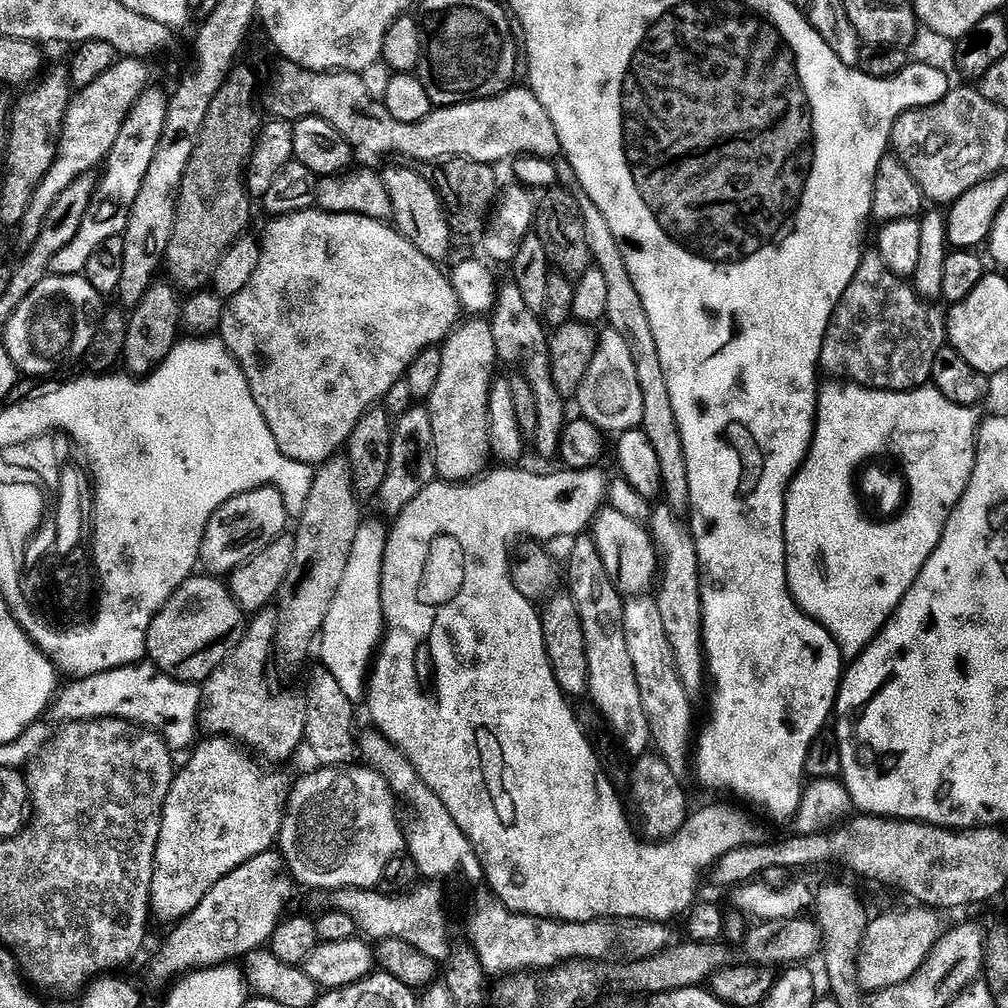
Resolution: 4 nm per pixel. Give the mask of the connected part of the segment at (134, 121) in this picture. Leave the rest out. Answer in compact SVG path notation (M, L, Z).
M138 98L133 103L132 110L126 114L113 148L107 156L106 165L108 165L108 169L104 172L104 180L102 176L102 179L97 183L96 192L92 195L90 206L82 218L82 226L78 230L78 234L74 234L76 244L80 244L80 240L84 240L84 244L88 244L88 248L84 248L84 252L94 254L94 250L98 250L98 246L102 246L102 242L115 236L123 236L128 228L128 216L132 213L134 198L138 198L138 190L142 190L146 170L150 170L154 150L158 150L158 142L162 138L162 126L166 122L168 102L169 100L142 100Z

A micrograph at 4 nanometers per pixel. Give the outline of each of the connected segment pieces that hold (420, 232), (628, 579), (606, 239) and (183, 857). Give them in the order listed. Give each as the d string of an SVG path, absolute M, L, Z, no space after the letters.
M404 168L401 172L384 172L383 179L386 190L389 191L392 203L392 217L396 231L403 234L414 247L426 258L437 262L444 259L452 252L452 240L454 233L448 224L448 217L444 214L444 206L440 202L440 196L432 185L427 175L419 176L416 172Z
M611 506L602 507L591 522L590 535L596 544L596 551L604 560L608 576L614 578L614 583L624 598L640 596L648 591L651 593L657 583L662 564L658 559L654 536L647 530L645 525L623 517Z
M591 209L589 213L583 215L584 230L586 232L587 246L591 250L592 259L595 265L602 270L602 274L606 278L607 284L607 314L605 316L607 325L621 335L626 346L630 350L631 358L634 360L635 370L638 372L638 382L642 390L643 398L643 422L641 431L650 430L654 436L658 436L656 432L662 432L660 436L666 436L666 428L670 428L670 414L673 412L670 406L669 391L666 388L665 378L662 377L661 363L658 362L657 346L654 345L653 332L650 330L649 319L646 318L645 308L642 306L641 299L637 296L637 291L634 290L633 282L625 270L624 259L621 258L619 243L613 238L613 232L607 226L605 219L602 218L600 211Z
M224 738L214 739L216 740L210 744L202 745L189 758L188 765L177 771L164 803L156 843L156 861L152 867L150 912L155 919L157 916L160 920L172 920L171 922L183 920L222 878L226 878L231 871L238 870L256 855L269 851L278 840L277 821L282 816L281 801L279 804L272 797L271 790L260 781L259 772L248 768L248 760L239 752L239 747L233 746Z

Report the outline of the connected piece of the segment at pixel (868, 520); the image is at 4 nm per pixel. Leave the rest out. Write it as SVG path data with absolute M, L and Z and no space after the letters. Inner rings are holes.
M844 382L839 386L841 388L828 388L825 392L823 389L819 393L816 401L816 429L812 435L812 445L808 451L808 457L804 459L804 465L797 470L795 478L788 483L788 492L784 495L784 549L786 552L792 552L792 560L796 560L796 556L800 556L800 552L812 552L812 548L824 548L824 552L828 552L828 548L832 548L832 552L836 552L836 548L844 548L844 552L852 552L852 548L860 548L860 560L876 560L876 556L888 556L888 560L892 560L892 564L896 564L896 560L900 560L900 564L904 564L904 572L908 572L908 576L904 576L904 589L909 591L912 583L918 578L922 566L938 546L948 516L960 501L968 485L968 479L972 477L972 463L976 460L977 409L975 407L963 408L960 404L950 402L937 388L931 386L925 386L925 388L916 386L907 392L882 392L855 382ZM884 444L896 446L898 458L902 458L898 462L910 462L910 484L908 484L908 502L906 502L908 510L864 510L860 514L854 494L852 494L852 486L850 486L852 470L860 460L872 456L874 452L880 452Z

